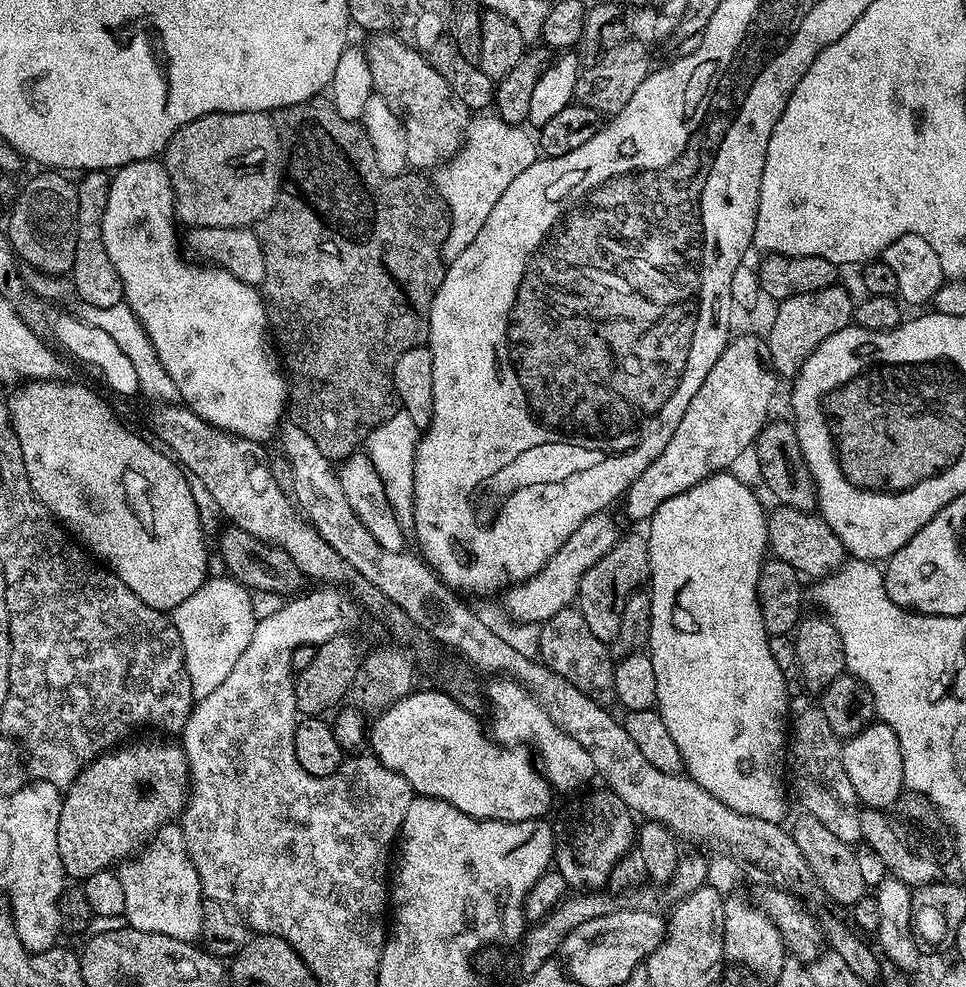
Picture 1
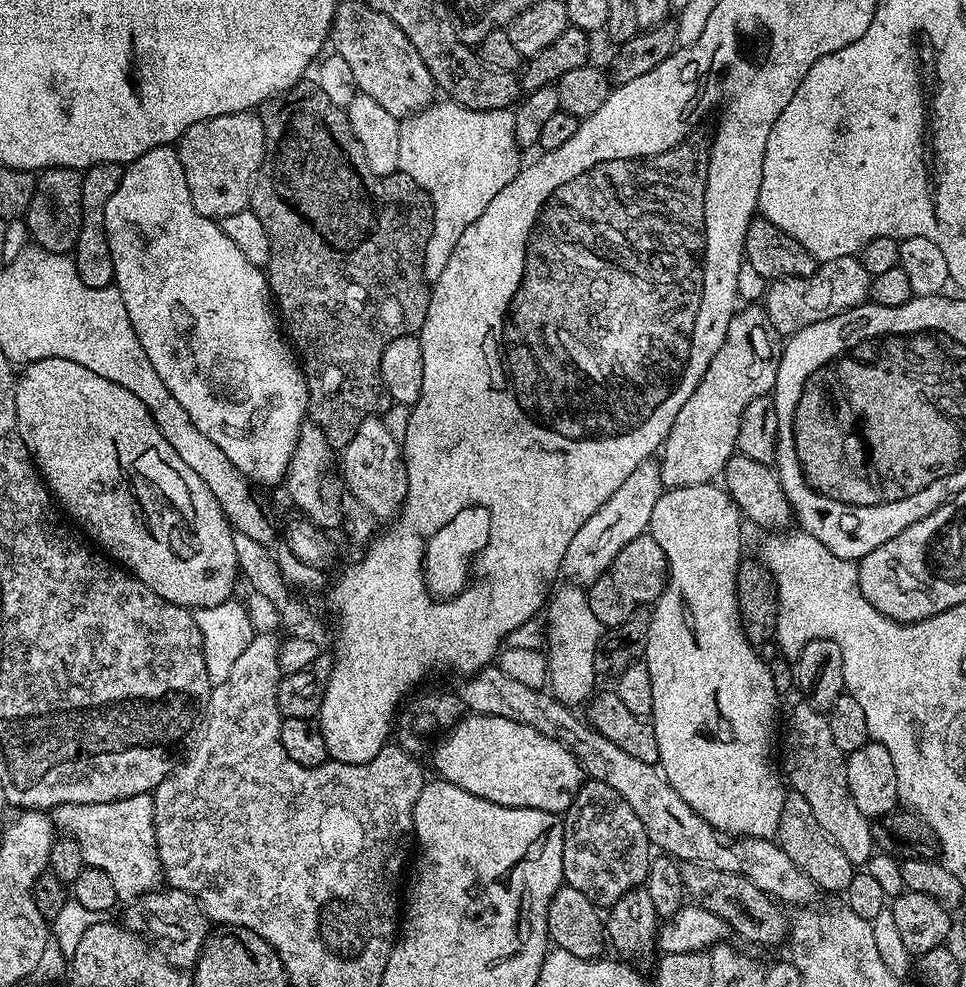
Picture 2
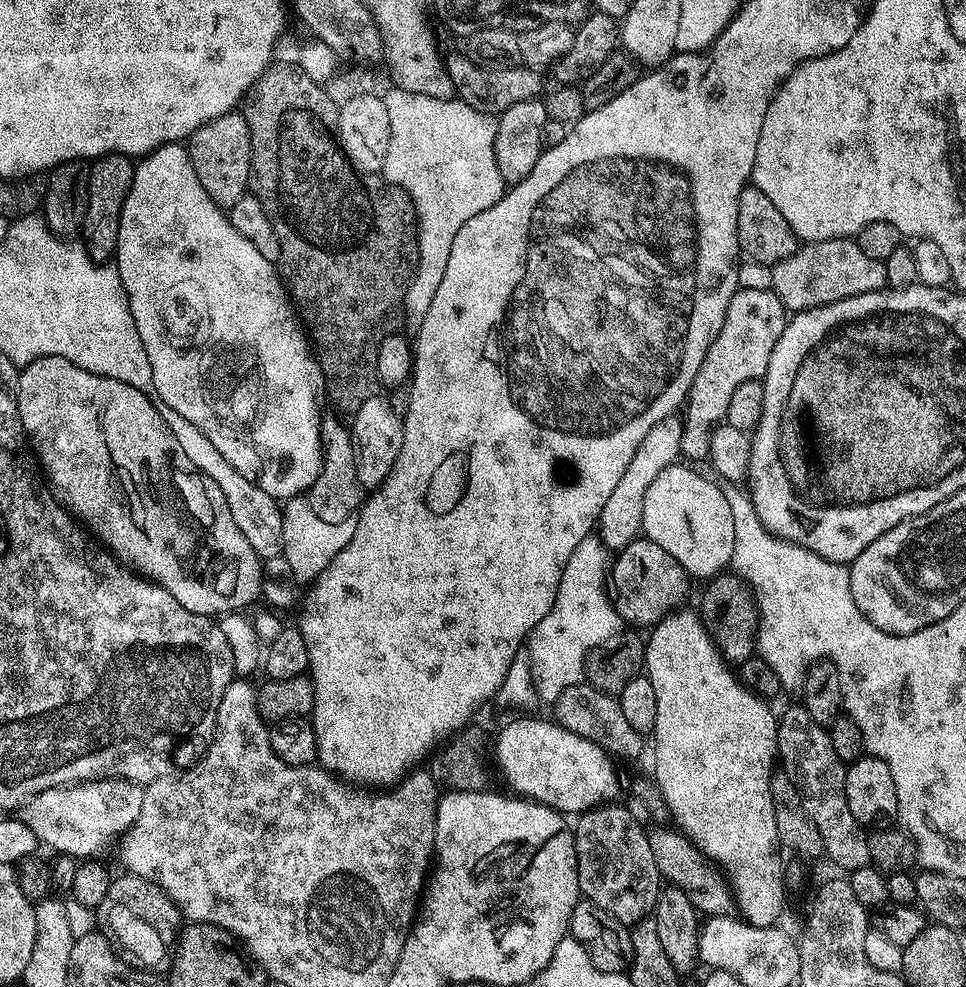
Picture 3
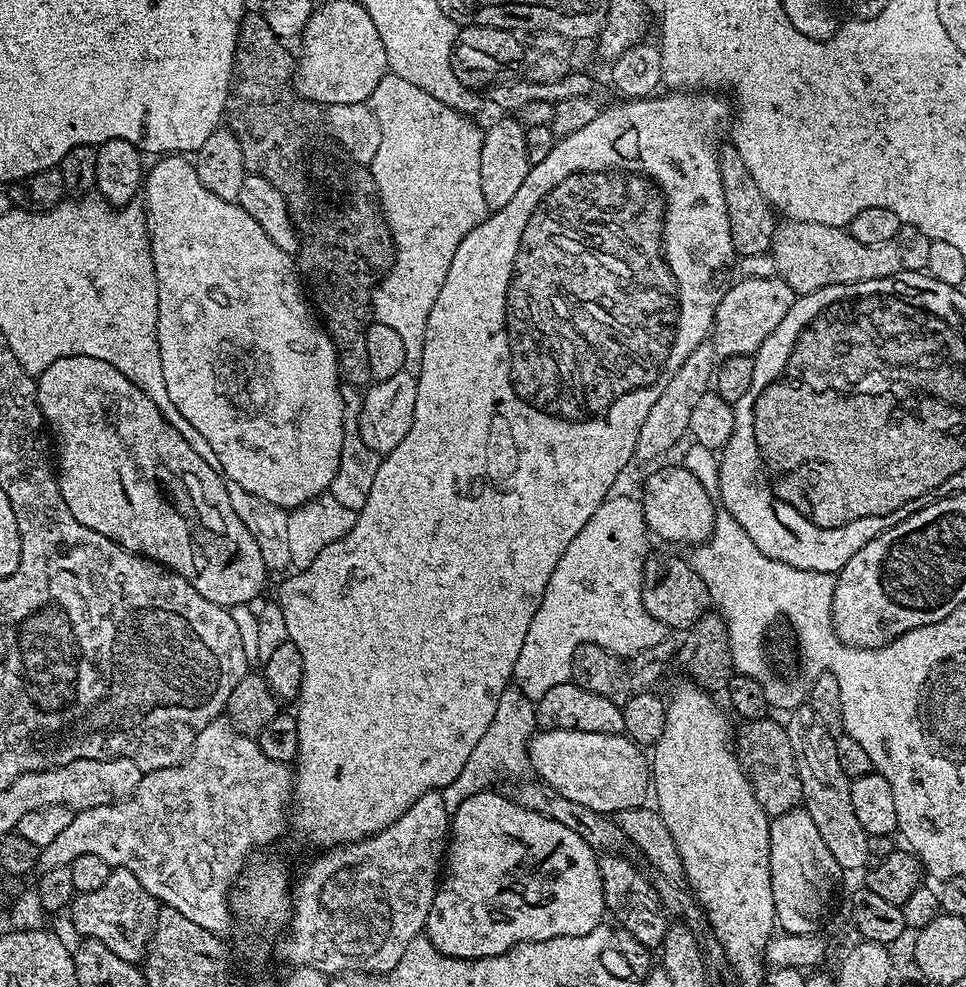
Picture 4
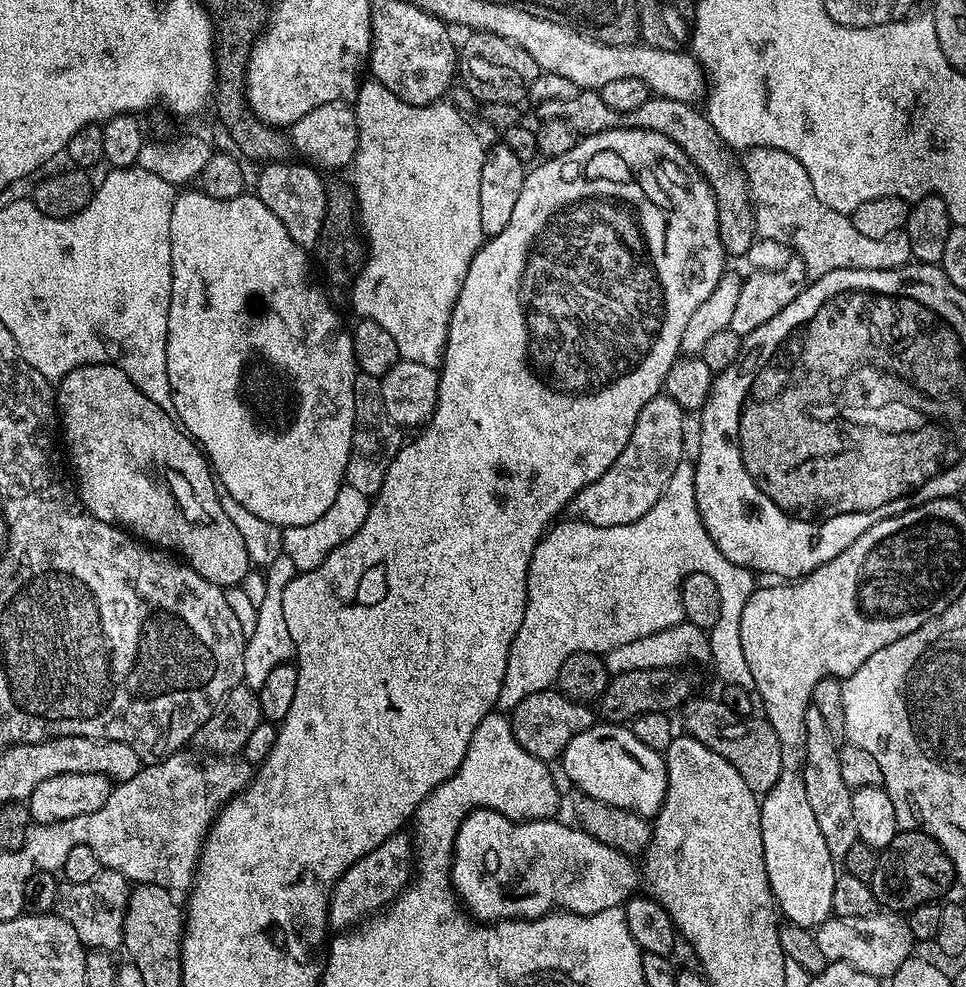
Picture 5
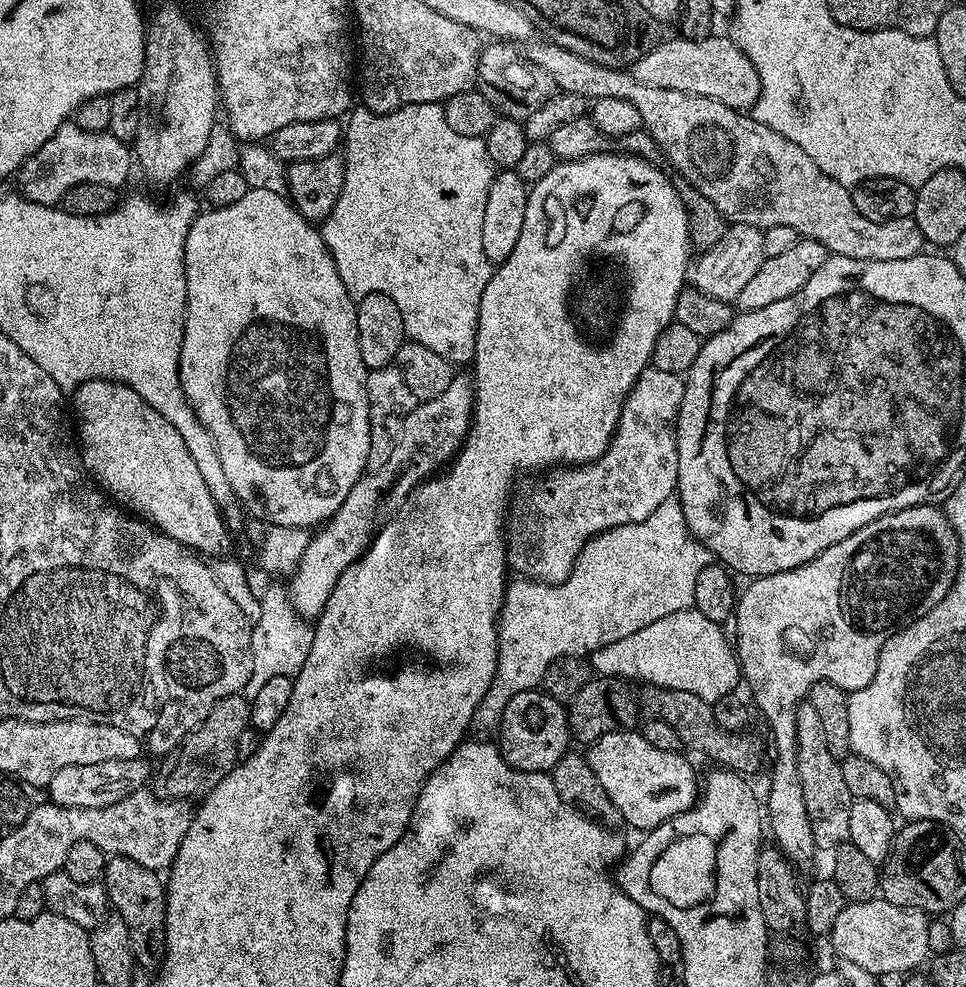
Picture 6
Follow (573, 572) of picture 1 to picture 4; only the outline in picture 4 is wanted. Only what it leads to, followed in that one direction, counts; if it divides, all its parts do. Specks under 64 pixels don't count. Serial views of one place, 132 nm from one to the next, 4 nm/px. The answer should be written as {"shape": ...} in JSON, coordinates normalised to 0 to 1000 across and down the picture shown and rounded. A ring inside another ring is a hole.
{"shape":[[[730,347],[716,356],[714,363],[710,363],[706,371],[702,371],[702,379],[694,383],[694,391],[685,395],[681,407],[677,407],[673,419],[669,419],[669,428],[665,428],[665,436],[660,436],[657,461],[659,467],[679,466],[682,462],[689,461],[707,442],[713,441],[714,418],[718,415],[718,411],[723,411],[727,399],[735,396],[742,368],[741,356],[737,353],[736,348]]]}

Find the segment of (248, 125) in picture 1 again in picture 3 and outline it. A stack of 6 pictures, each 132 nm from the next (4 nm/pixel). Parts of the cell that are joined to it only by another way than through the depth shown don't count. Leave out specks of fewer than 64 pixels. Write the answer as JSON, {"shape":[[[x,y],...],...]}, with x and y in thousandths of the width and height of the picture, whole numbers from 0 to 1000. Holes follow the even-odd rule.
{"shape":[[[241,111],[213,124],[193,143],[195,159],[209,184],[209,193],[219,204],[235,213],[258,194],[261,177],[261,149],[259,132],[255,128],[252,112]]]}

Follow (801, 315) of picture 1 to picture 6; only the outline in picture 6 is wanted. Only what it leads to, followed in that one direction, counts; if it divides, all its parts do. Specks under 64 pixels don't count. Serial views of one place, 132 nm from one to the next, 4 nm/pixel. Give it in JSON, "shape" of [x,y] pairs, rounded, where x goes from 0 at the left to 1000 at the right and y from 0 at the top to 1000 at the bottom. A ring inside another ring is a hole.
{"shape":[[[551,43],[546,46],[545,56],[547,60],[551,61],[557,67],[561,67],[561,71],[565,71],[572,79],[573,83],[576,84],[577,90],[581,93],[593,93],[594,95],[602,95],[604,97],[609,98],[610,102],[618,101],[619,99],[648,99],[652,103],[656,103],[656,107],[660,107],[660,116],[665,116],[665,130],[666,133],[669,133],[675,137],[675,143],[680,148],[680,151],[685,155],[687,154],[687,158],[689,161],[696,165],[695,173],[699,175],[701,174],[702,177],[705,179],[703,180],[707,185],[713,186],[714,188],[718,188],[718,193],[723,193],[723,197],[731,197],[731,201],[735,201],[735,205],[739,205],[739,209],[749,218],[751,224],[757,225],[758,227],[775,227],[776,229],[781,229],[785,232],[793,232],[797,229],[818,229],[821,233],[824,234],[825,240],[828,241],[835,241],[839,243],[846,243],[847,245],[851,245],[851,249],[855,249],[857,251],[858,256],[862,259],[875,259],[876,261],[888,261],[889,263],[908,263],[909,265],[921,265],[922,263],[937,263],[938,261],[946,261],[947,259],[953,258],[958,254],[959,251],[959,244],[957,238],[954,237],[954,233],[950,233],[950,225],[944,222],[943,219],[939,219],[938,221],[925,221],[924,223],[918,223],[916,227],[910,227],[909,225],[901,225],[901,221],[892,221],[892,217],[888,217],[888,213],[884,209],[884,205],[882,204],[882,196],[879,194],[875,187],[869,186],[867,184],[863,184],[863,180],[859,180],[856,176],[854,176],[851,172],[847,172],[847,168],[843,168],[843,160],[839,160],[839,156],[834,156],[834,152],[830,152],[830,148],[822,148],[822,144],[818,144],[818,140],[810,140],[810,136],[805,136],[801,132],[797,132],[797,128],[793,128],[792,126],[786,126],[784,122],[780,122],[777,117],[771,116],[769,112],[757,109],[756,107],[752,107],[747,103],[743,103],[739,99],[727,99],[726,97],[719,97],[718,95],[710,95],[706,91],[689,91],[688,89],[682,89],[681,87],[669,87],[665,83],[660,83],[657,81],[653,74],[648,71],[641,71],[638,69],[628,69],[625,65],[617,65],[614,61],[605,61],[598,55],[594,55],[590,51],[586,51],[585,49],[578,49],[575,47],[566,47],[567,49],[562,49],[561,46],[555,45],[556,43]]]}

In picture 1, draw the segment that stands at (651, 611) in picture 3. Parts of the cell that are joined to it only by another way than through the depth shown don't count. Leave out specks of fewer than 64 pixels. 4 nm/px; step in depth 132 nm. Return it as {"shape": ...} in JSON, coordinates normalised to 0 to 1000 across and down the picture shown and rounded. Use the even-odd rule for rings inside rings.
{"shape":[[[654,539],[651,543],[643,542],[637,553],[622,565],[607,582],[600,591],[600,603],[598,605],[598,615],[602,626],[611,634],[615,646],[631,650],[640,642],[640,630],[644,630],[644,618],[648,610],[664,595],[663,592],[672,587],[671,570],[673,561],[671,560],[670,542]]]}

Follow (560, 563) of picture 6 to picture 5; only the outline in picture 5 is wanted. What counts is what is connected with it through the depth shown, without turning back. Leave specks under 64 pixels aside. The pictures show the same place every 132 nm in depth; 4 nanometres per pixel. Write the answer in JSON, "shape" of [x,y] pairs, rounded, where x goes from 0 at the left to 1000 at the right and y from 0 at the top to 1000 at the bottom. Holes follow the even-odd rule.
{"shape":[[[690,399],[673,403],[669,411],[660,419],[660,428],[656,428],[656,436],[652,440],[652,448],[648,448],[648,456],[640,460],[636,472],[623,480],[611,492],[607,492],[592,506],[590,519],[595,526],[605,527],[615,533],[648,533],[652,529],[660,529],[681,505],[689,496],[689,488],[698,484],[698,476],[702,476],[708,458],[708,425],[710,418]]]}

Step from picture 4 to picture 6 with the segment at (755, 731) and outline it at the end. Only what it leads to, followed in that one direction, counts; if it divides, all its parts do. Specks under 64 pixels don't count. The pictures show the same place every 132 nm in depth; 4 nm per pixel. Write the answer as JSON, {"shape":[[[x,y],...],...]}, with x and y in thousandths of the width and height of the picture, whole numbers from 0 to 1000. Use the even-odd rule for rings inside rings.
{"shape":[[[667,695],[667,698],[661,698],[660,712],[664,722],[670,728],[684,729],[693,736],[698,736],[698,741],[702,743],[702,748],[706,748],[708,758],[713,763],[726,762],[738,770],[738,775],[756,778],[767,784],[786,780],[787,773],[791,770],[791,758],[787,755],[786,748],[774,746],[773,741],[754,742],[747,736],[743,736],[737,714],[723,707],[723,703],[714,703],[714,699]]]}

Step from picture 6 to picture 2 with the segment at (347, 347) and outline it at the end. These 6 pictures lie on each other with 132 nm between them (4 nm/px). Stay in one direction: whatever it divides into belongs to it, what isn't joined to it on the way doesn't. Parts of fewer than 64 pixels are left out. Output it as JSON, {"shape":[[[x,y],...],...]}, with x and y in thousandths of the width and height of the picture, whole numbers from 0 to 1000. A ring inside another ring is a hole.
{"shape":[[[181,149],[157,150],[147,156],[142,162],[128,170],[126,184],[122,184],[122,193],[118,193],[114,205],[110,205],[110,241],[114,245],[114,257],[118,265],[118,290],[126,298],[126,306],[130,306],[130,318],[135,318],[135,330],[139,330],[139,338],[143,338],[143,347],[151,355],[151,363],[155,363],[159,371],[159,379],[168,383],[172,395],[184,406],[184,411],[193,415],[197,428],[242,468],[242,472],[256,482],[258,487],[269,490],[286,490],[298,481],[302,470],[302,461],[311,443],[311,431],[319,421],[319,387],[315,383],[314,372],[308,368],[307,358],[303,350],[296,343],[291,329],[288,327],[288,316],[284,311],[282,293],[277,290],[276,279],[270,268],[261,267],[238,241],[228,231],[225,224],[216,219],[205,217],[201,213],[201,205],[197,205],[197,188],[193,188],[193,176],[188,172],[186,155]]]}

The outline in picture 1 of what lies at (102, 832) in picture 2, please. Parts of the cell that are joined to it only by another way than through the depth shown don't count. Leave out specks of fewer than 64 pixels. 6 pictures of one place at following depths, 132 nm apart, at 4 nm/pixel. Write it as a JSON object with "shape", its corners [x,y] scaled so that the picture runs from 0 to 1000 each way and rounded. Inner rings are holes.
{"shape":[[[175,833],[166,839],[140,866],[129,870],[123,876],[122,887],[126,894],[126,903],[130,905],[128,928],[131,939],[155,946],[172,946],[176,950],[196,954],[206,949],[213,909],[211,903],[207,901],[205,883],[201,881],[201,875],[193,861],[193,849],[188,845],[185,834]]]}

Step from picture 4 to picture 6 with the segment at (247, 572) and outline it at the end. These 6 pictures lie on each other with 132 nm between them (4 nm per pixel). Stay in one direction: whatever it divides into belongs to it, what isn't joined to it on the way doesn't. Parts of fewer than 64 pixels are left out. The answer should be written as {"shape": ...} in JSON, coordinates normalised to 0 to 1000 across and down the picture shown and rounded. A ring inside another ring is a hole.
{"shape":[[[94,385],[88,389],[82,389],[77,394],[72,401],[72,413],[73,416],[75,413],[79,416],[79,426],[83,429],[83,442],[81,438],[83,465],[88,475],[97,483],[98,489],[102,491],[119,510],[127,513],[136,522],[153,528],[158,535],[163,535],[176,545],[180,545],[185,551],[190,551],[194,555],[198,555],[200,560],[210,561],[212,564],[219,563],[218,565],[228,565],[235,560],[232,558],[235,557],[236,546],[238,546],[236,532],[232,530],[232,524],[228,522],[226,513],[222,509],[222,504],[219,504],[216,494],[213,492],[213,484],[209,484],[209,480],[205,476],[205,468],[201,468],[197,456],[193,456],[193,448],[188,448],[188,440],[184,440],[184,436],[180,436],[180,432],[176,428],[172,428],[172,424],[168,424],[168,419],[164,419],[164,415],[159,415],[159,411],[151,408],[147,403],[147,399],[135,395],[135,391],[123,389],[117,385]]]}

